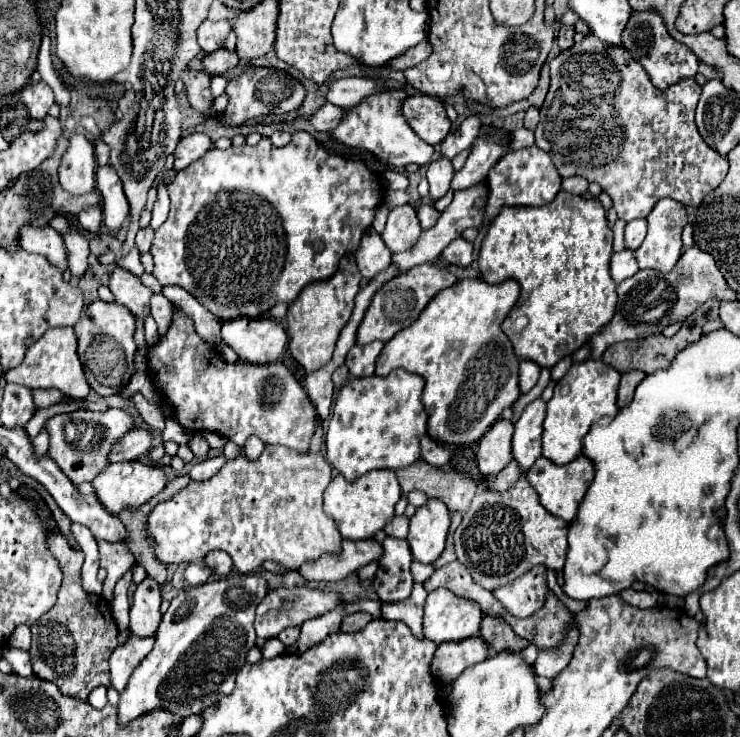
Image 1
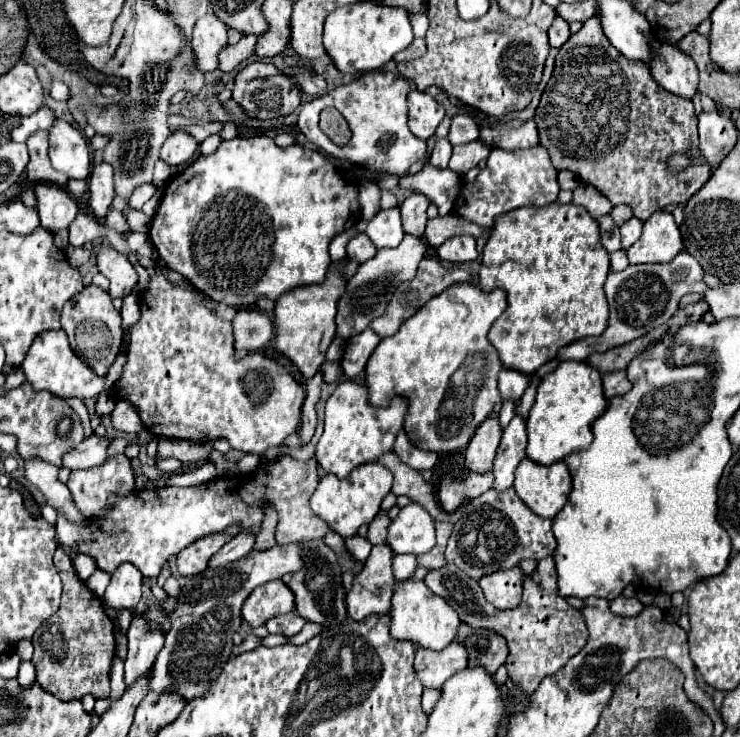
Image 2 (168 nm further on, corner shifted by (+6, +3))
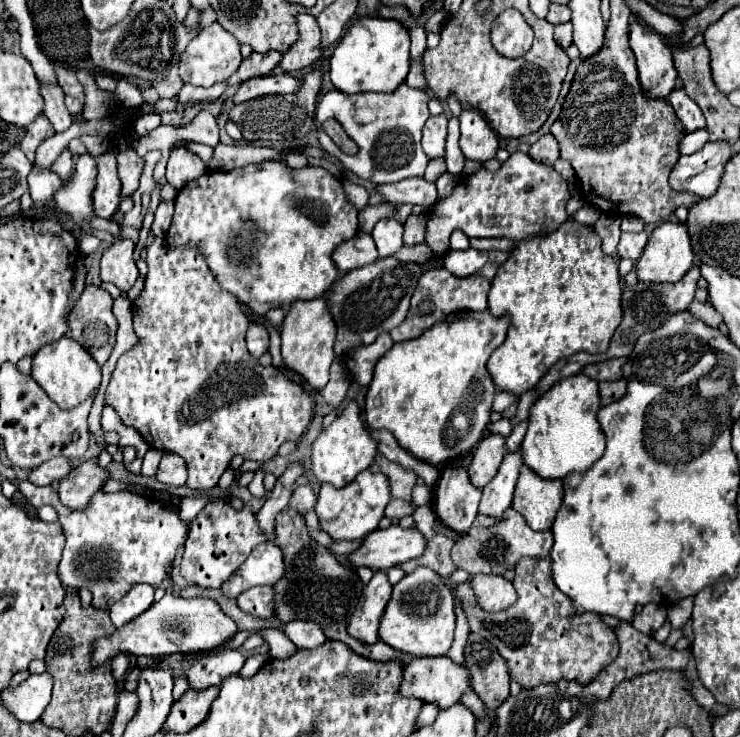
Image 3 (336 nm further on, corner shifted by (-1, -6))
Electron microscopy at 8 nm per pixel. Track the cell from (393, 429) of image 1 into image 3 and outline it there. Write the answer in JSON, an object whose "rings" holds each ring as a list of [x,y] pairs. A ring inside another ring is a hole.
{"rings":[[[349,402],[345,410],[329,424],[311,444],[311,472],[319,482],[333,484],[337,488],[343,488],[345,484],[353,482],[359,472],[371,466],[377,454],[377,442],[369,436],[369,432],[363,426],[359,406],[355,402]]]}

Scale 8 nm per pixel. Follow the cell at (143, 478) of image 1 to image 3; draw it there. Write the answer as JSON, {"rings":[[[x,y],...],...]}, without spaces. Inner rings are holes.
{"rings":[[[97,458],[83,462],[81,466],[73,468],[59,486],[59,498],[69,508],[85,508],[95,492],[101,490],[103,482],[107,480],[105,468],[97,466]]]}

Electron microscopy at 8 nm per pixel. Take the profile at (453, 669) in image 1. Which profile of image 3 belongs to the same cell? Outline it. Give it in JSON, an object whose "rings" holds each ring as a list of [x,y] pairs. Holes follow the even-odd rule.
{"rings":[[[447,656],[439,658],[415,658],[405,666],[405,676],[401,682],[401,696],[413,696],[423,700],[425,704],[435,704],[439,710],[449,708],[459,702],[461,694],[469,688],[469,672],[465,666],[453,664]]]}

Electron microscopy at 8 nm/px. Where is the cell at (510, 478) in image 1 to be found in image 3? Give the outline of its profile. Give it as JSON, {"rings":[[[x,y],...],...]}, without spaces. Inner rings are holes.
{"rings":[[[447,468],[437,482],[435,512],[439,520],[463,534],[477,518],[481,490],[469,482],[465,468]]]}

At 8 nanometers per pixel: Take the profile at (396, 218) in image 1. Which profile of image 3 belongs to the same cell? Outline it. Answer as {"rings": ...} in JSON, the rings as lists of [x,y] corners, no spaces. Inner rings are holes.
{"rings":[[[379,220],[371,232],[375,246],[379,250],[379,258],[391,256],[401,248],[403,226],[397,220]]]}

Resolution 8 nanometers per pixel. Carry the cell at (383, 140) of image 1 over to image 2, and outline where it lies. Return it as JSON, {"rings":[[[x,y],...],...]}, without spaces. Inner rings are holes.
{"rings":[[[374,71],[366,73],[364,77],[342,85],[334,91],[328,91],[326,95],[320,95],[312,99],[310,103],[302,105],[302,111],[298,115],[298,127],[300,131],[326,155],[336,159],[350,159],[358,165],[364,165],[366,169],[376,171],[388,171],[392,175],[406,175],[408,167],[414,165],[424,157],[426,141],[420,141],[414,137],[406,125],[408,119],[408,107],[406,107],[406,95],[410,91],[410,83],[394,73]],[[324,107],[334,107],[342,113],[342,117],[348,121],[352,131],[352,141],[346,145],[334,145],[318,127],[318,115]]]}

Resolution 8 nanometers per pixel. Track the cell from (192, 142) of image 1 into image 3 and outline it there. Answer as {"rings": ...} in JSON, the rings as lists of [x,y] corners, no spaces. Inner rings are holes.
{"rings":[[[177,146],[171,150],[169,162],[167,162],[167,182],[175,190],[181,190],[187,182],[195,180],[197,176],[203,176],[205,170],[207,166],[199,156],[187,152],[183,146]]]}

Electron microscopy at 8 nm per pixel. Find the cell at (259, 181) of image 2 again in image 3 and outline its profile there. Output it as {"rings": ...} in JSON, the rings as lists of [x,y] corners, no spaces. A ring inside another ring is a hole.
{"rings":[[[269,160],[269,162],[261,162],[261,164],[249,164],[237,170],[207,170],[203,176],[199,176],[197,180],[189,182],[185,188],[181,188],[177,192],[177,200],[175,200],[175,216],[171,222],[171,228],[167,232],[167,242],[169,246],[199,246],[203,248],[203,256],[209,264],[209,268],[213,270],[217,282],[229,290],[233,296],[237,296],[245,306],[249,306],[255,314],[267,314],[271,308],[277,306],[287,306],[295,300],[313,300],[313,298],[321,298],[329,286],[337,280],[337,268],[335,262],[331,260],[331,252],[345,240],[349,240],[353,234],[357,232],[357,208],[353,204],[347,202],[345,192],[343,192],[343,184],[331,176],[327,170],[323,168],[313,168],[307,166],[303,170],[293,170],[289,168],[285,162],[281,160]]]}

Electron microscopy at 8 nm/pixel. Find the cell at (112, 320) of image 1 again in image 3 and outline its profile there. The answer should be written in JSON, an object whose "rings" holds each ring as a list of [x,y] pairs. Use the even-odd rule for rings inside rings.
{"rings":[[[85,286],[81,298],[75,302],[75,306],[69,312],[69,328],[67,328],[65,336],[75,338],[79,344],[83,344],[87,348],[87,352],[99,364],[105,364],[115,346],[115,332],[117,332],[117,320],[113,316],[111,294],[99,286]]]}

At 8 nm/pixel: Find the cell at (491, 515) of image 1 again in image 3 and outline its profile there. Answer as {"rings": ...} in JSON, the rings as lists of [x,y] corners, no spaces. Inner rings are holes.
{"rings":[[[509,508],[499,520],[489,518],[489,516],[477,516],[469,532],[465,532],[453,546],[451,556],[453,562],[459,568],[465,568],[471,576],[475,574],[503,574],[505,570],[515,568],[517,560],[523,556],[539,556],[545,558],[549,556],[553,548],[553,534],[551,530],[545,532],[535,532],[527,526],[525,518]]]}

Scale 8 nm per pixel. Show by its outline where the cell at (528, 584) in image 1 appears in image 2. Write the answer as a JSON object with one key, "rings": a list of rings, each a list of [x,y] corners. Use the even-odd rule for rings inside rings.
{"rings":[[[514,567],[510,571],[498,571],[482,577],[478,583],[486,595],[486,599],[498,609],[514,609],[522,599],[522,583],[524,571]]]}

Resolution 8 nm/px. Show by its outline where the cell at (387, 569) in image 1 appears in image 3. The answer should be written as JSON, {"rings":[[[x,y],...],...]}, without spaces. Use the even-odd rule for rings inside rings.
{"rings":[[[375,572],[371,582],[365,586],[363,596],[349,620],[349,636],[359,642],[375,644],[379,640],[379,620],[391,598],[391,584],[385,572]]]}

